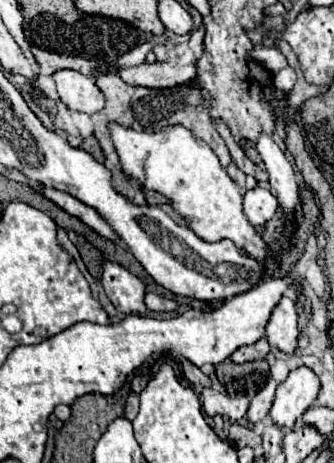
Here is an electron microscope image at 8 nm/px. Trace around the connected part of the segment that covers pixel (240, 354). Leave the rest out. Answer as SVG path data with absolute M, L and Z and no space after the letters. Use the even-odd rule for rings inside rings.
M259 339L253 345L245 345L241 349L237 349L231 359L235 363L247 363L247 361L257 361L257 359L265 359L265 355L269 353L269 343L265 339Z

